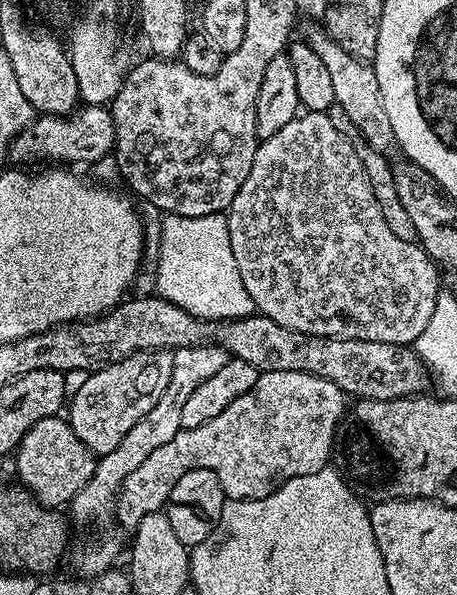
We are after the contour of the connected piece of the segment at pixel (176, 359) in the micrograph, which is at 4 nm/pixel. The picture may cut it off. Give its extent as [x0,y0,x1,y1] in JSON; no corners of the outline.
[67,344,230,575]

